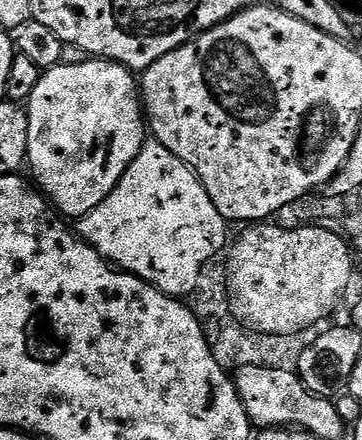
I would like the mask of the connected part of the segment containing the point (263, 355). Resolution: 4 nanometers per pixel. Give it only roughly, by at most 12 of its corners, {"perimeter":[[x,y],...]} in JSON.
{"perimeter":[[210,259],[189,306],[225,369],[295,371],[321,334],[262,335],[231,313],[227,264]]}

